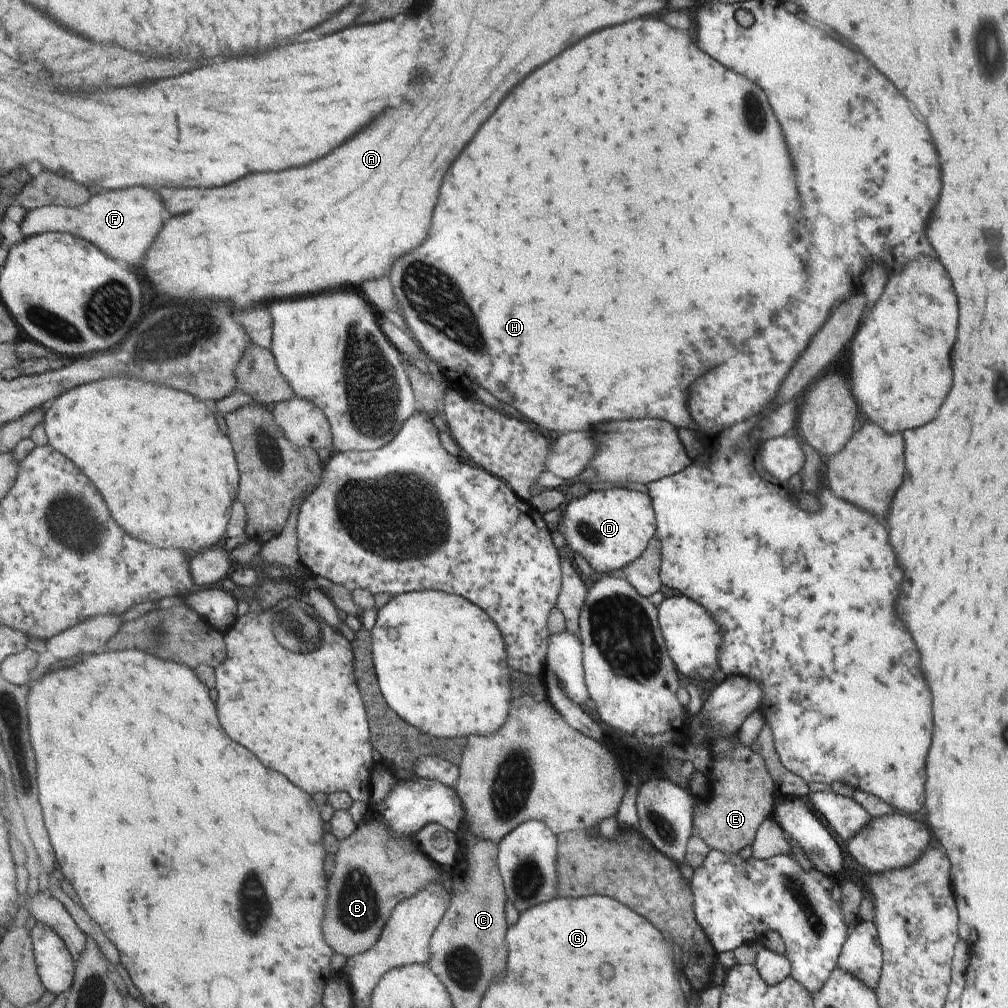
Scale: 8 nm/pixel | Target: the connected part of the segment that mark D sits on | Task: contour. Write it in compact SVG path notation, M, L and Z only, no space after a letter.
M613 488L602 491L590 491L587 496L570 500L564 508L564 517L556 529L552 530L554 542L563 557L573 560L573 555L581 555L597 572L610 574L615 570L623 570L631 563L635 563L644 554L657 534L657 517L652 497L647 493Z

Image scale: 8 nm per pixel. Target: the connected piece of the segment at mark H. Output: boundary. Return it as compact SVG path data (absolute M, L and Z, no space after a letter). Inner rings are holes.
M641 18L641 20L633 20L633 22L627 22L627 24L621 24L621 26L615 26L615 28L607 28L607 30L601 30L601 32L595 32L595 34L591 34L591 36L587 36L587 38L585 38L585 40L581 40L581 42L579 42L579 44L575 44L575 46L573 46L573 48L567 48L567 50L565 50L565 52L563 52L563 54L561 54L561 56L557 56L557 58L555 58L555 60L551 60L551 62L549 62L549 64L545 64L545 66L541 66L541 68L539 68L539 70L537 70L537 72L533 72L533 76L529 76L529 80L523 80L523 82L521 82L521 84L519 84L519 86L517 86L517 88L515 88L515 90L513 90L513 92L511 92L511 94L509 94L509 96L507 96L507 98L505 98L505 100L503 100L503 104L501 104L501 108L497 108L497 112L495 112L495 114L493 114L493 116L491 116L491 118L489 118L489 120L487 120L487 122L485 122L485 128L481 128L481 132L477 132L477 140L473 140L473 144L469 144L469 148L465 148L465 152L463 152L463 154L461 154L461 156L459 156L459 158L457 158L457 164L453 164L453 168L449 168L449 176L445 176L445 184L443 184L443 186L441 186L441 200L439 200L439 202L438 202L438 203L437 203L437 206L436 206L436 210L435 210L435 212L434 212L434 214L435 214L435 216L433 216L433 218L432 218L432 228L431 228L431 230L433 230L433 232L429 232L429 236L428 236L428 239L427 239L427 240L425 240L425 242L424 242L424 243L423 243L423 244L422 244L422 245L421 245L421 246L420 246L420 247L419 247L419 248L416 248L416 250L417 250L417 252L411 252L411 254L409 254L409 256L405 256L405 258L401 258L401 260L397 260L397 268L393 268L393 272L391 272L391 280L393 280L393 288L395 288L395 294L397 294L397 300L399 300L399 306L401 306L401 312L403 312L403 316L405 316L405 320L407 320L407 324L409 324L409 326L411 326L411 332L413 332L413 336L415 336L415 338L417 338L417 340L416 340L416 341L417 341L417 342L418 342L418 344L419 344L419 345L420 345L420 346L421 346L421 347L422 347L422 349L423 349L423 350L424 350L424 351L425 351L425 352L426 352L426 353L428 353L428 356L429 356L429 357L430 357L430 358L431 358L431 364L433 364L433 365L434 365L434 367L436 367L436 369L437 369L437 370L438 370L438 371L439 371L439 372L440 372L440 375L441 375L441 376L442 376L442 378L443 378L443 379L444 379L444 381L445 381L445 383L446 383L446 384L449 384L449 385L452 385L452 386L455 386L455 385L458 385L458 386L460 386L460 385L462 385L462 384L464 384L464 383L465 383L465 382L469 382L469 380L471 380L471 382L477 382L477 384L479 384L479 386L483 386L483 388L485 388L485 390L489 390L489 392L491 392L491 394L493 394L493 396L497 396L497 398L499 398L499 400L501 400L501 402L507 402L507 404L511 404L511 406L515 406L515 408L519 408L519 412L523 412L523 414L525 414L525 416L527 416L527 418L529 418L529 420L533 420L533 422L537 422L537 424L538 424L538 425L539 425L539 426L543 426L543 428L547 428L547 430L553 430L553 432L563 432L563 434L565 434L565 432L571 432L571 430L591 430L591 426L597 426L597 424L603 424L603 422L615 422L615 420L639 420L639 418L647 418L647 419L657 419L657 420L666 420L666 421L669 421L669 422L672 422L672 423L673 423L673 424L674 424L674 425L677 425L677 426L678 426L678 428L683 428L683 429L691 429L691 430L694 430L694 431L695 431L695 430L699 430L699 426L697 426L697 423L695 423L695 420L693 420L693 418L691 418L691 414L689 414L689 408L687 408L687 390L689 390L689 388L691 388L691 384L694 384L694 383L695 383L695 382L696 382L696 381L697 381L697 380L699 380L699 378L701 378L701 375L703 375L703 374L704 374L704 373L705 373L705 372L707 372L707 370L711 370L711 368L714 368L714 367L715 367L715 366L719 366L719 364L721 364L721 362L723 362L723 360L727 360L727 358L729 358L729 356L732 356L732 355L733 355L733 354L734 354L734 353L735 353L735 350L737 350L737 348L735 348L735 346L739 346L739 344L741 344L741 342L743 342L743 340L746 340L746 339L747 339L747 338L752 338L752 336L755 336L755 334L757 334L757 332L759 332L759 330L761 330L761 328L765 328L765 326L768 326L768 325L769 325L769 322L770 322L770 321L771 321L771 315L775 315L775 314L774 314L774 313L775 313L775 312L776 312L776 311L777 311L777 310L778 310L778 308L781 308L781 306L783 306L783 305L784 305L784 304L785 304L785 303L786 303L786 302L787 302L787 300L789 300L789 296L795 296L795 294L797 294L797 292L799 292L799 290L801 290L801 288L803 288L803 280L805 280L805 268L803 268L803 260L807 260L807 246L809 246L809 244L807 244L807 238L805 238L805 234L807 234L807 232L809 232L809 230L811 230L811 224L809 224L809 222L805 222L805 220L803 220L803 216L801 216L801 202L799 202L799 198L797 198L797 190L795 190L795 174L793 174L793 166L791 166L791 160L789 160L789 154L787 154L787 148L785 148L785 140L783 140L783 134L781 134L781 128L779 128L779 124L777 124L777 120L775 120L775 116L773 116L773 111L772 111L772 110L771 110L771 107L770 107L770 106L769 106L769 104L767 104L767 102L768 102L768 100L767 100L767 97L766 97L766 96L765 96L765 93L764 93L764 92L763 92L763 89L762 89L762 88L761 88L761 87L760 87L760 86L758 86L758 85L756 85L756 84L755 84L755 83L754 83L754 82L753 82L753 81L752 81L752 80L749 80L749 79L748 79L748 78L747 78L747 77L744 77L744 76L743 76L743 75L740 75L740 74L737 74L737 73L736 73L736 72L733 72L733 71L732 71L732 70L729 70L729 69L728 69L728 68L725 68L725 67L724 67L724 65L722 65L722 64L719 64L719 63L718 63L718 62L717 62L717 61L716 61L716 60L713 60L713 59L712 59L712 58L711 58L711 57L710 57L710 56L709 56L709 55L708 55L708 53L705 53L705 54L703 54L703 52L701 52L701 48L700 48L700 45L699 45L699 44L697 44L697 40L693 40L693 38L691 38L691 36L689 36L689 34L685 34L685 32L681 32L681 30L678 30L678 29L675 29L675 28L673 28L673 27L672 27L672 26L671 26L671 25L670 25L670 24L665 24L665 22L663 22L663 20L653 20L653 18ZM431 278L433 278L433 280L435 280L435 282L439 282L439 286L437 286L437 288L435 288L435 286L431 286ZM433 288L435 288L435 290L439 290L439 298L437 298L437 300L435 300L435 296L433 296ZM451 292L457 292L457 296L459 296L459 298L461 298L461 300L449 300L449 296L451 296Z

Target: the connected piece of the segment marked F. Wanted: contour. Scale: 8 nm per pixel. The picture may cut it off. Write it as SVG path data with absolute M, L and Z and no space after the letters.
M124 188L93 195L87 204L78 207L45 205L28 211L20 222L25 238L43 233L69 233L81 237L112 256L115 260L140 266L152 247L167 217L164 200L147 188Z

